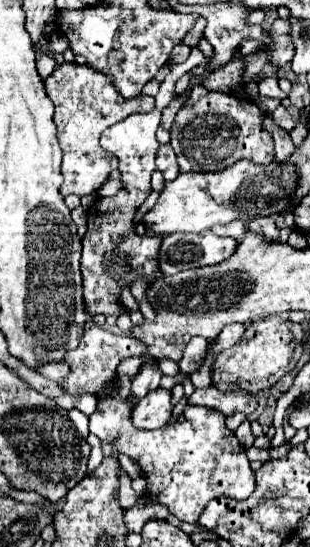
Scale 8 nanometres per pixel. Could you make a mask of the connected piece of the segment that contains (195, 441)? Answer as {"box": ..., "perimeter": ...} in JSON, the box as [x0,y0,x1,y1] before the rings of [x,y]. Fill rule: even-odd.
{"box":[89,401,255,523],"perimeter":[[[99,401],[97,411],[89,417],[89,431],[141,465],[149,483],[149,499],[163,503],[171,515],[185,523],[197,523],[211,499],[221,495],[245,499],[253,493],[255,473],[249,467],[249,459],[245,457],[239,439],[227,429],[223,413],[187,405],[183,421],[147,431],[131,425],[131,409],[131,401]]]}

